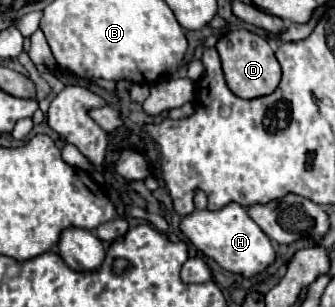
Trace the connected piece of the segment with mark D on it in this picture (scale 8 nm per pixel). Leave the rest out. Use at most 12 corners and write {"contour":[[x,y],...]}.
{"contour":[[226,33],[216,49],[242,99],[270,95],[282,71],[264,37]]}

